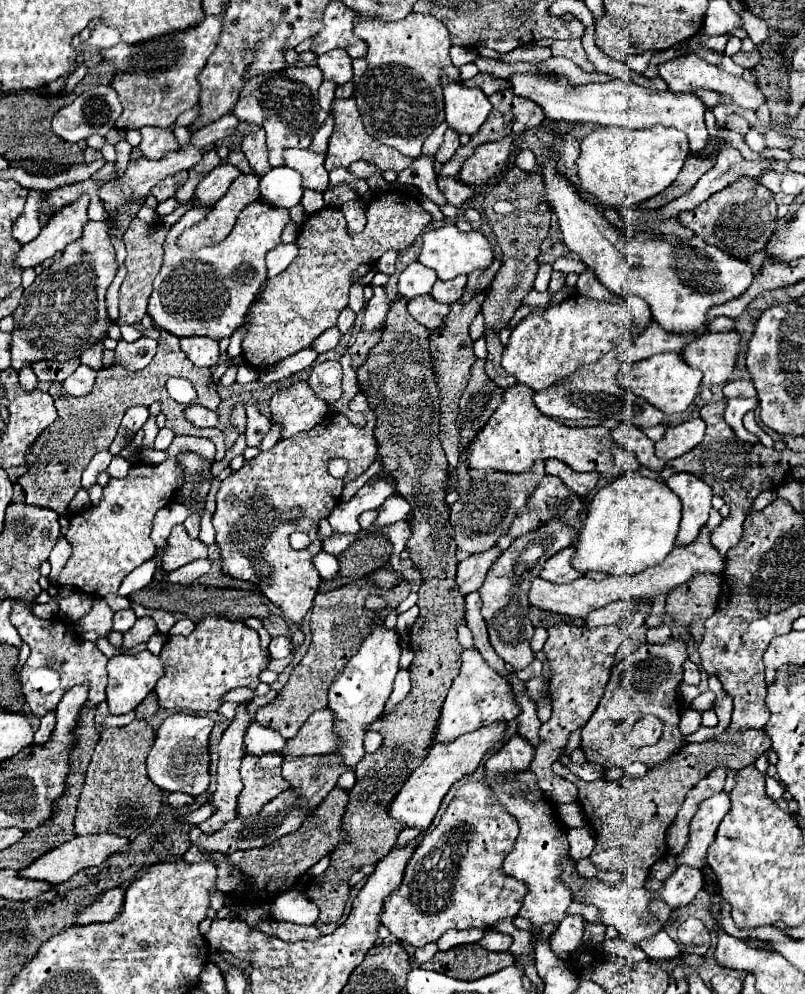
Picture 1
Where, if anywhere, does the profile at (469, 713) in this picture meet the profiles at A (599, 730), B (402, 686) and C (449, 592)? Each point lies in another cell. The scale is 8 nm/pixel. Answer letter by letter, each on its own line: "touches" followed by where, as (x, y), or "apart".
A: apart
B: apart
C: touches (446, 696)

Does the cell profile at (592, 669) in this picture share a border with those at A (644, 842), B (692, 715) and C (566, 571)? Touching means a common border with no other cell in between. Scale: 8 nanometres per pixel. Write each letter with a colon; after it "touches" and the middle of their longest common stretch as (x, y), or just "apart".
A: touches (565, 779)
B: apart
C: apart

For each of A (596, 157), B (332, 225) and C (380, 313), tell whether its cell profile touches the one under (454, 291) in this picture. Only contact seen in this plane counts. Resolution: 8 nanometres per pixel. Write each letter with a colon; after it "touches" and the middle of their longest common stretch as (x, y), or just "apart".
A: apart
B: apart
C: apart

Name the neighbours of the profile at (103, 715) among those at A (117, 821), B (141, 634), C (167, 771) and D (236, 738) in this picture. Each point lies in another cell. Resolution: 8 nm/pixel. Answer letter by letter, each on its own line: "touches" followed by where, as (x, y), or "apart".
A: touches (118, 726)
B: apart
C: apart
D: apart

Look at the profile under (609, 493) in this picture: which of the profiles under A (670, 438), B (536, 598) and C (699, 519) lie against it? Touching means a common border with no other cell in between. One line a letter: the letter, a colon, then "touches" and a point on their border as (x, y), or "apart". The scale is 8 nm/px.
A: apart
B: touches (645, 567)
C: touches (681, 509)

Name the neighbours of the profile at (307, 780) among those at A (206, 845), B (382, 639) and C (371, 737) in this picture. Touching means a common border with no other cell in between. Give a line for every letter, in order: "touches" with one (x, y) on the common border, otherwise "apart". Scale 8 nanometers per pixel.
A: touches (298, 800)
B: touches (340, 762)
C: apart

